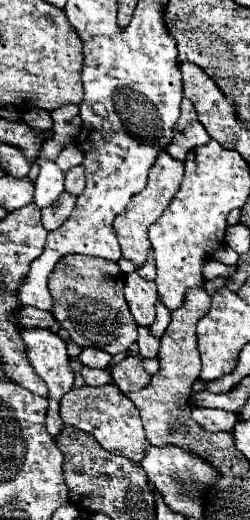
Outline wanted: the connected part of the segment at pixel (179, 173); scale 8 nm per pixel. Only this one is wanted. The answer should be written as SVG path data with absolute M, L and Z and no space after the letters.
M162 150L150 170L150 178L148 178L148 186L144 188L144 192L132 196L126 212L118 214L116 220L114 220L114 230L116 230L116 236L118 236L118 242L120 242L120 248L122 248L122 258L128 258L132 260L136 266L144 266L146 262L146 256L150 252L150 240L148 240L148 226L154 224L164 208L172 202L172 196L178 192L180 188L180 180L184 176L184 164L174 160L166 150Z

